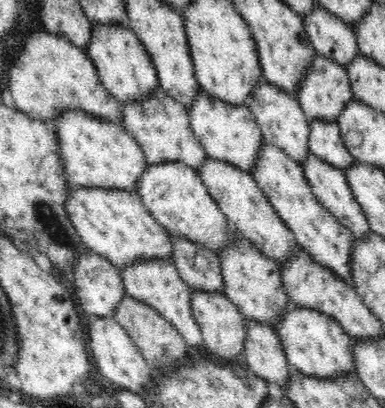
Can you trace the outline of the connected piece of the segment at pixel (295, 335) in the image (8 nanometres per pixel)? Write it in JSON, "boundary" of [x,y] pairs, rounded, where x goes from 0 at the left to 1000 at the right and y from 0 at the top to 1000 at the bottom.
{"boundary":[[[753,745],[732,765],[712,814],[732,838],[748,892],[792,919],[821,926],[878,926],[919,907],[922,836],[860,775],[847,775],[813,755]]]}

